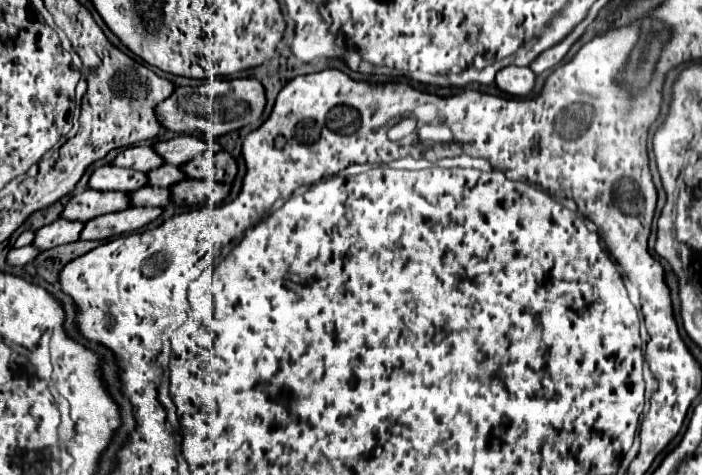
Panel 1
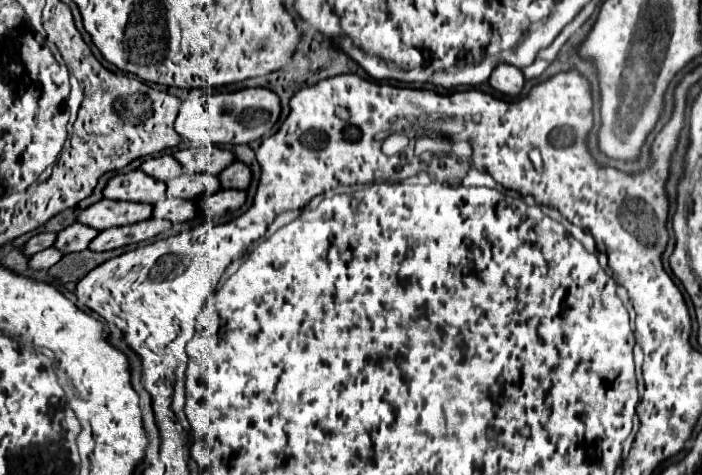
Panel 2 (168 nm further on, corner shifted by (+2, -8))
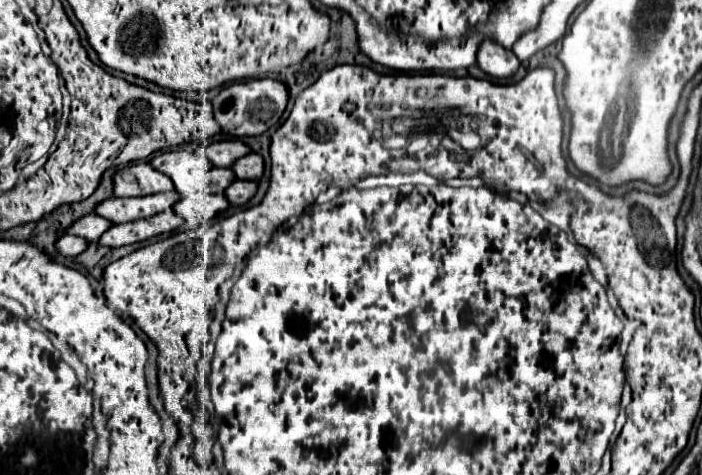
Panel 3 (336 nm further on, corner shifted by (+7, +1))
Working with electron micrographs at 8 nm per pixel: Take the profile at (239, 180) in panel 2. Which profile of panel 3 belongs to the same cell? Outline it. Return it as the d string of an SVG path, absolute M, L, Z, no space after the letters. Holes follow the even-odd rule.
M249 153L249 155L241 157L239 161L235 161L235 165L233 165L237 179L261 179L263 167L265 167L265 163L259 153Z

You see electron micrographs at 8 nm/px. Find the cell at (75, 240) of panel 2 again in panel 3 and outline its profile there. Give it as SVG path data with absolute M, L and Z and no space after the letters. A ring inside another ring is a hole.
M87 215L87 217L81 217L79 221L75 221L75 225L71 227L71 235L79 235L79 237L87 237L89 241L99 241L99 237L111 227L113 223L101 215Z

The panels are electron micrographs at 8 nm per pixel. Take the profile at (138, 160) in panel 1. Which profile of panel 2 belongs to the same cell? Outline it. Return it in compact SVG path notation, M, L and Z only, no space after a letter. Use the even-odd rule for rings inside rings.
M164 154L164 156L156 156L156 158L146 158L142 164L140 164L140 170L146 172L148 176L156 178L156 180L168 180L168 178L176 178L182 174L180 170L180 164L170 156L170 154Z

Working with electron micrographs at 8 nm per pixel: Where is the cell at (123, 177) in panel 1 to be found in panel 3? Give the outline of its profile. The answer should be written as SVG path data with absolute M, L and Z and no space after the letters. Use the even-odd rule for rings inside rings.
M133 163L115 173L115 195L117 197L141 197L171 191L173 181L149 163Z

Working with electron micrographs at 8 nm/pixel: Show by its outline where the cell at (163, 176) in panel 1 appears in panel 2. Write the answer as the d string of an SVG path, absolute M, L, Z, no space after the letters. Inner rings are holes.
M182 174L166 182L166 196L196 200L200 194L214 194L220 188L216 176L210 174Z

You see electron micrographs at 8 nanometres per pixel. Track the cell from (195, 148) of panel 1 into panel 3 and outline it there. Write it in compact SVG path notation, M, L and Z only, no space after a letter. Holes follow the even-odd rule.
M241 139L231 141L215 141L207 145L207 157L215 163L215 167L231 167L239 157L251 153L251 147Z

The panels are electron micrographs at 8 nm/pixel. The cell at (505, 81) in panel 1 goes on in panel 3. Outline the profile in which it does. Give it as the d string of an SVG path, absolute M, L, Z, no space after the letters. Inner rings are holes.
M485 39L477 49L477 65L491 77L511 77L517 67L519 59L511 49L503 49L503 45Z

